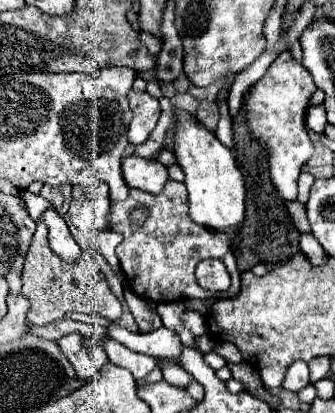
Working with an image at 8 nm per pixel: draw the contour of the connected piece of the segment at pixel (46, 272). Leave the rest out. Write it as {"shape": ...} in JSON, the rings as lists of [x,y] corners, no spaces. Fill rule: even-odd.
{"shape":[[[38,223],[38,229],[34,233],[34,241],[28,249],[24,267],[22,267],[22,293],[30,299],[32,309],[28,311],[28,321],[34,325],[48,325],[54,321],[64,319],[72,311],[88,313],[88,315],[100,315],[110,321],[118,321],[122,315],[122,305],[110,291],[104,275],[94,265],[86,263],[64,263],[60,261],[48,245],[46,239],[46,227]]]}

